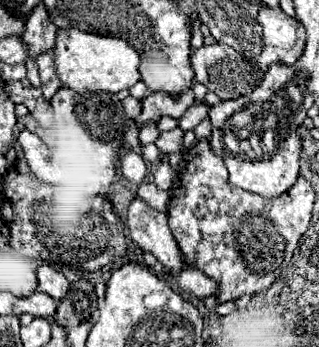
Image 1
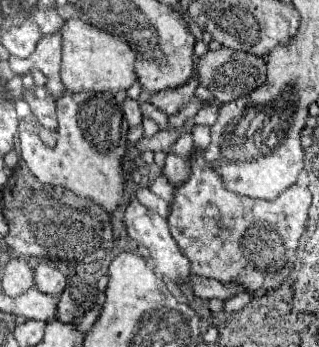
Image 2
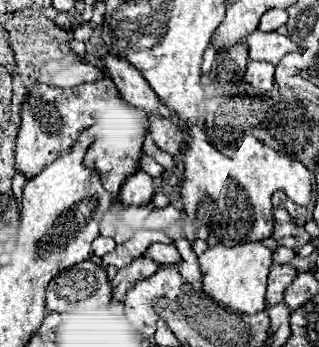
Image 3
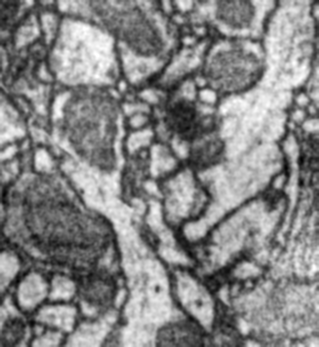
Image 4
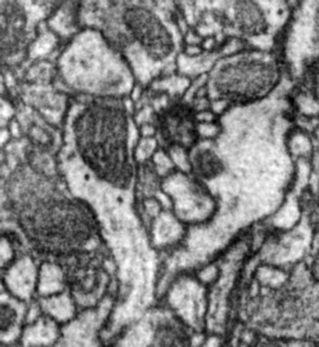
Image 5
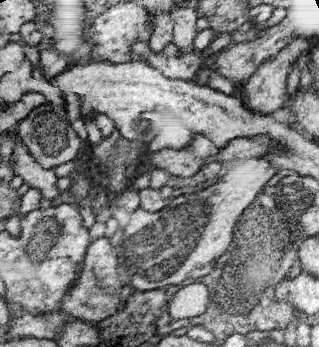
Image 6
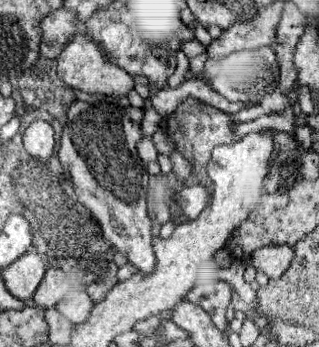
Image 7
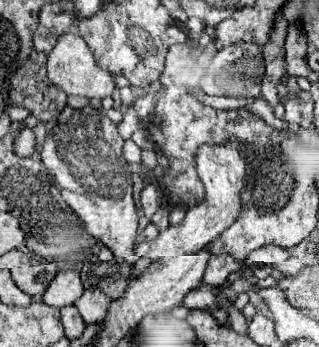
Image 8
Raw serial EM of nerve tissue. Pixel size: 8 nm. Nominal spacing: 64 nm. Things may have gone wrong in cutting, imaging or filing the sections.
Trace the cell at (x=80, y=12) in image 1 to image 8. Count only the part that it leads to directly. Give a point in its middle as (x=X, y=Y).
(x=129, y=36)

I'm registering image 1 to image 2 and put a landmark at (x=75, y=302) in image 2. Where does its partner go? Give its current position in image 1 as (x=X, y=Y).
(x=78, y=305)

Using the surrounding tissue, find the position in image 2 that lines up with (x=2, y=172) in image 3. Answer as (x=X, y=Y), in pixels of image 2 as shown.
(x=318, y=195)

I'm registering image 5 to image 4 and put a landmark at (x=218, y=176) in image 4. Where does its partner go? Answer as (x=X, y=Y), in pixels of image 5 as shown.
(x=227, y=183)

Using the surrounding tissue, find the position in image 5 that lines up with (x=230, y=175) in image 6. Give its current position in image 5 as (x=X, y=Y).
(x=142, y=220)

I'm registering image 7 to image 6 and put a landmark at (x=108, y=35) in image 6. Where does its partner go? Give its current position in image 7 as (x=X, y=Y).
(x=298, y=185)

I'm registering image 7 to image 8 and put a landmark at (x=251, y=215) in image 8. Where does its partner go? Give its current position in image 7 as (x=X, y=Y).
(x=263, y=208)

